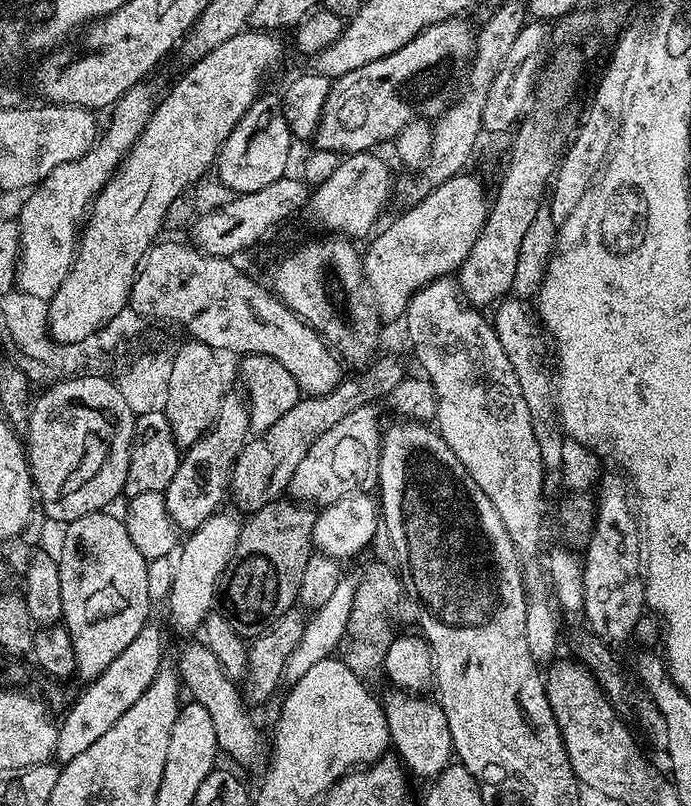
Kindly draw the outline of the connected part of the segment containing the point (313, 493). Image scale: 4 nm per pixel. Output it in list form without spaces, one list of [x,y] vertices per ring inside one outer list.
[[[372,402],[359,406],[336,426],[326,430],[326,434],[322,434],[314,446],[310,446],[306,458],[302,458],[298,470],[294,470],[294,478],[288,487],[287,495],[293,501],[323,506],[338,502],[338,498],[377,487],[380,478],[382,424],[379,424],[380,412],[375,406]]]

